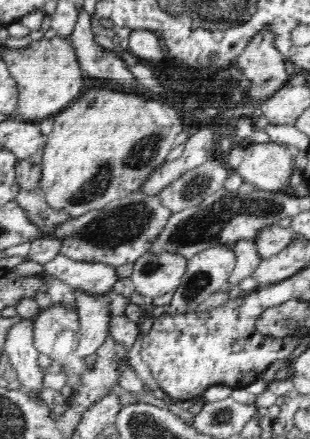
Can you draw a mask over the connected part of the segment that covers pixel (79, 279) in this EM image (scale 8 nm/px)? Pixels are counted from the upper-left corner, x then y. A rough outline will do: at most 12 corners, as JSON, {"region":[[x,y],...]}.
{"region":[[61,254],[43,273],[74,291],[111,292],[113,265],[75,261]]}

